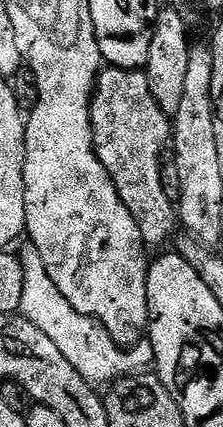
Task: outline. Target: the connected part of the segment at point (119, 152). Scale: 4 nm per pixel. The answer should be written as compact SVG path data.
M104 67L95 78L89 105L95 157L107 171L144 245L161 243L177 228L177 212L172 197L170 200L163 189L163 168L159 165L163 143L168 143L173 132L172 121L153 98L146 75L134 68Z

